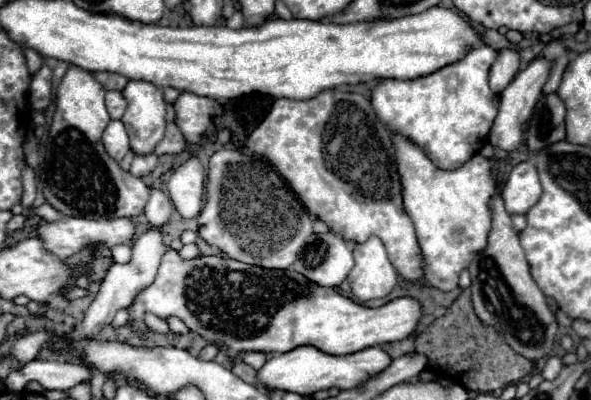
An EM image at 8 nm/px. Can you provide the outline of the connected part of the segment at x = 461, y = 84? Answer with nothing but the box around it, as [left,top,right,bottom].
[373,43,499,171]

